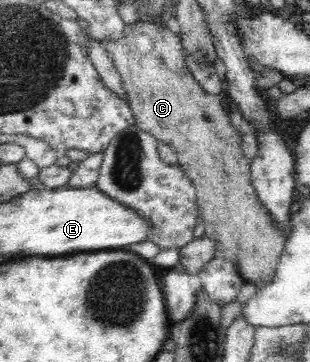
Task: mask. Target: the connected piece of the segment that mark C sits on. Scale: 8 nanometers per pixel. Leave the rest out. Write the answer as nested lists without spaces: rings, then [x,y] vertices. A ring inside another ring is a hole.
[[[137,21],[124,26],[124,36],[120,40],[104,40],[102,45],[120,73],[135,124],[144,132],[152,133],[159,143],[169,144],[177,152],[179,166],[194,183],[197,207],[205,226],[204,236],[215,242],[216,256],[234,263],[246,282],[262,288],[275,276],[286,238],[274,226],[272,217],[258,198],[251,177],[252,161],[242,153],[242,134],[231,125],[229,110],[222,105],[222,97],[208,94],[196,81],[187,67],[180,38],[166,25]]]

